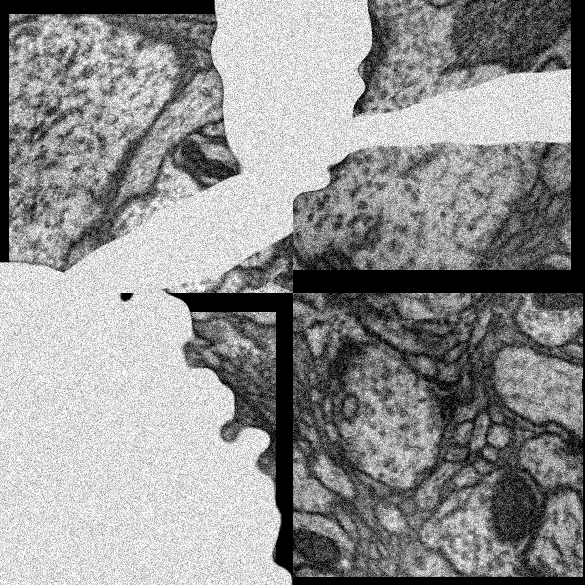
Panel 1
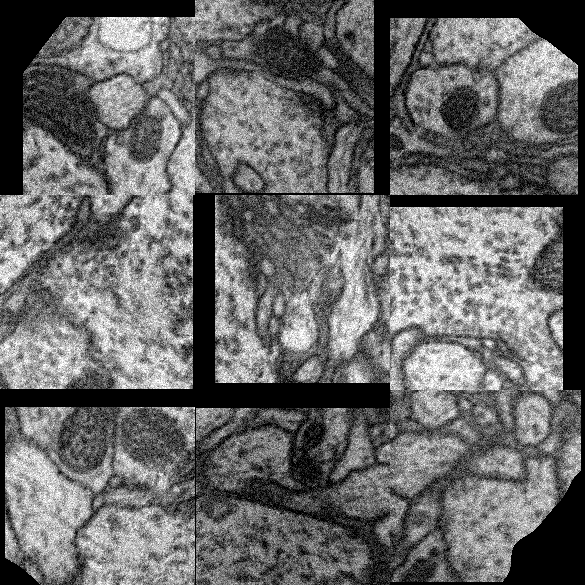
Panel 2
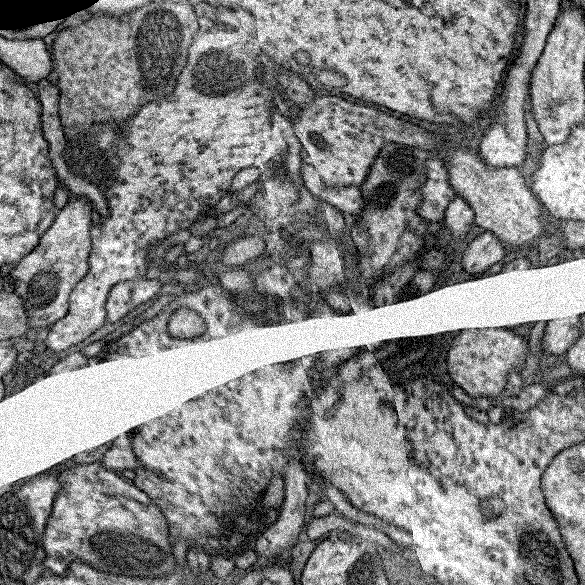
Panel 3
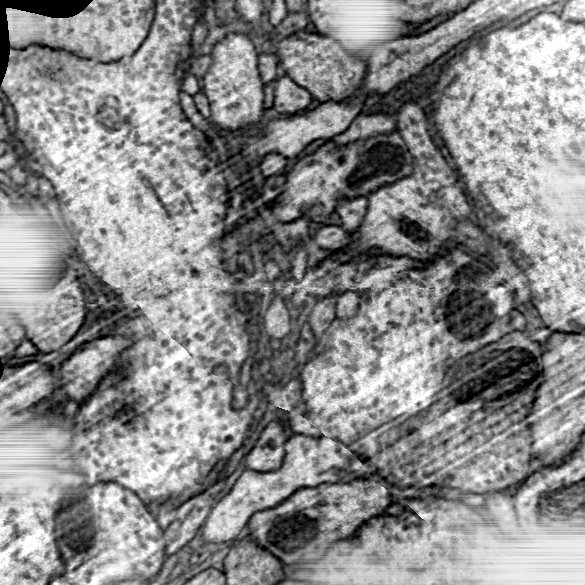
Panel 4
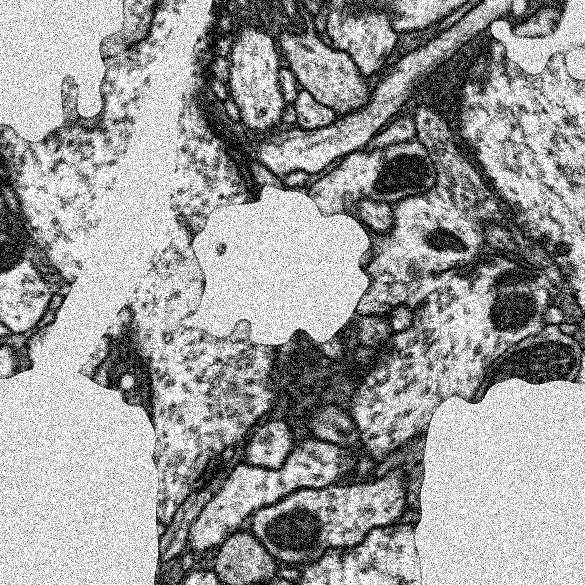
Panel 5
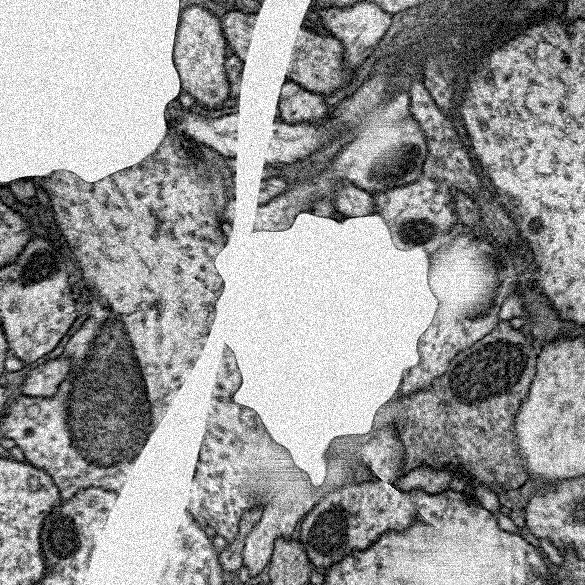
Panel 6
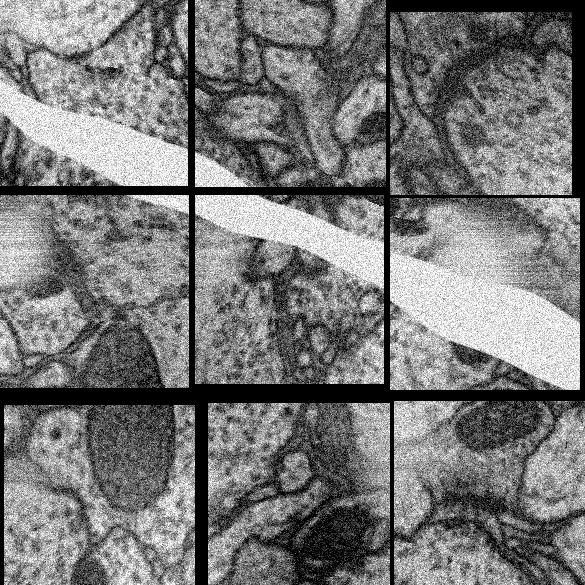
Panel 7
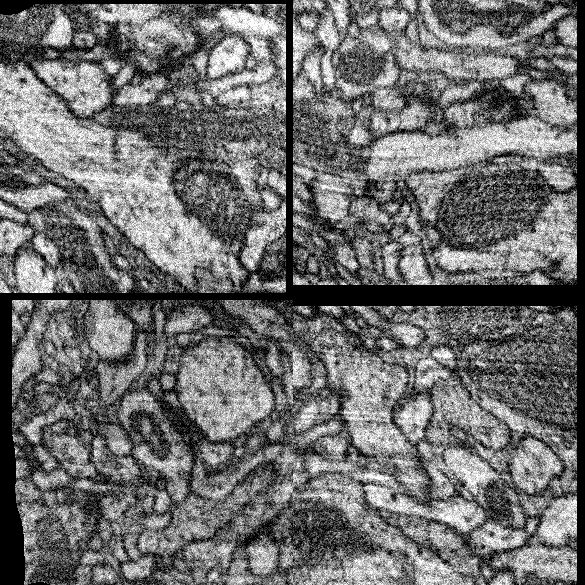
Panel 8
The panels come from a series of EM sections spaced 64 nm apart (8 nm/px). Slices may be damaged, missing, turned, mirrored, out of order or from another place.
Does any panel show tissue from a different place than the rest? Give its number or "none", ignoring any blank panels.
8

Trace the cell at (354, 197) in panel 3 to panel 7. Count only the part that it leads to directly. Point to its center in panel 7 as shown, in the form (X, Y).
(318, 91)

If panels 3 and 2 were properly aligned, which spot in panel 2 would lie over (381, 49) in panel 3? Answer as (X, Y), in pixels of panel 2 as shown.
(243, 553)

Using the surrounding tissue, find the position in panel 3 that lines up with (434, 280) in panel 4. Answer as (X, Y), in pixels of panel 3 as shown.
(259, 101)

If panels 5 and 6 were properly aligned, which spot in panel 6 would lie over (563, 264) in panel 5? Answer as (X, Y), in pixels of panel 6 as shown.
(534, 245)

